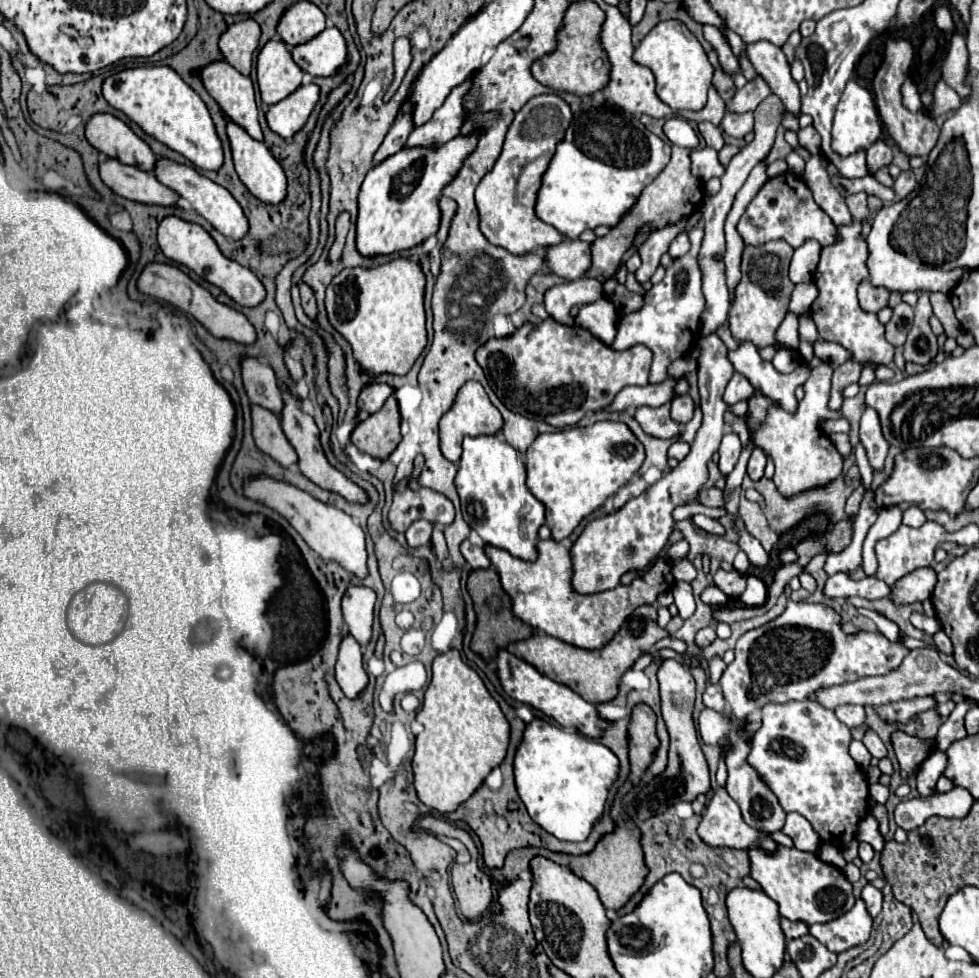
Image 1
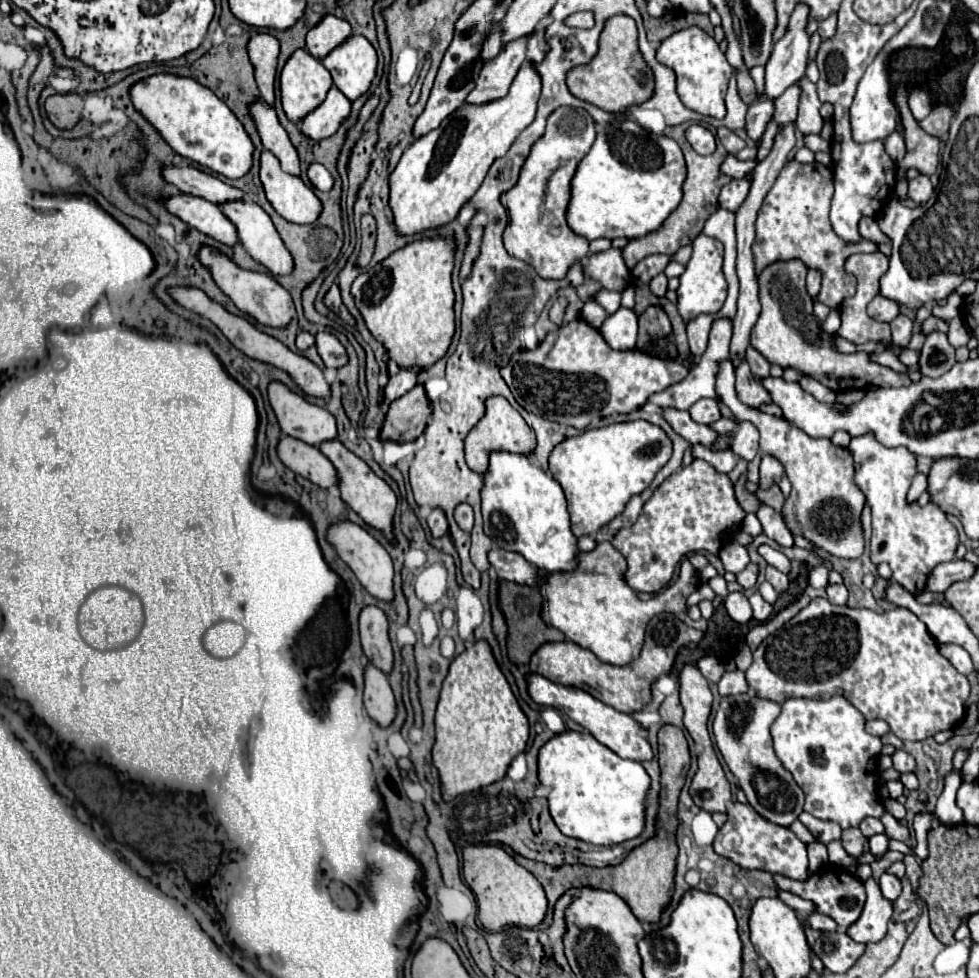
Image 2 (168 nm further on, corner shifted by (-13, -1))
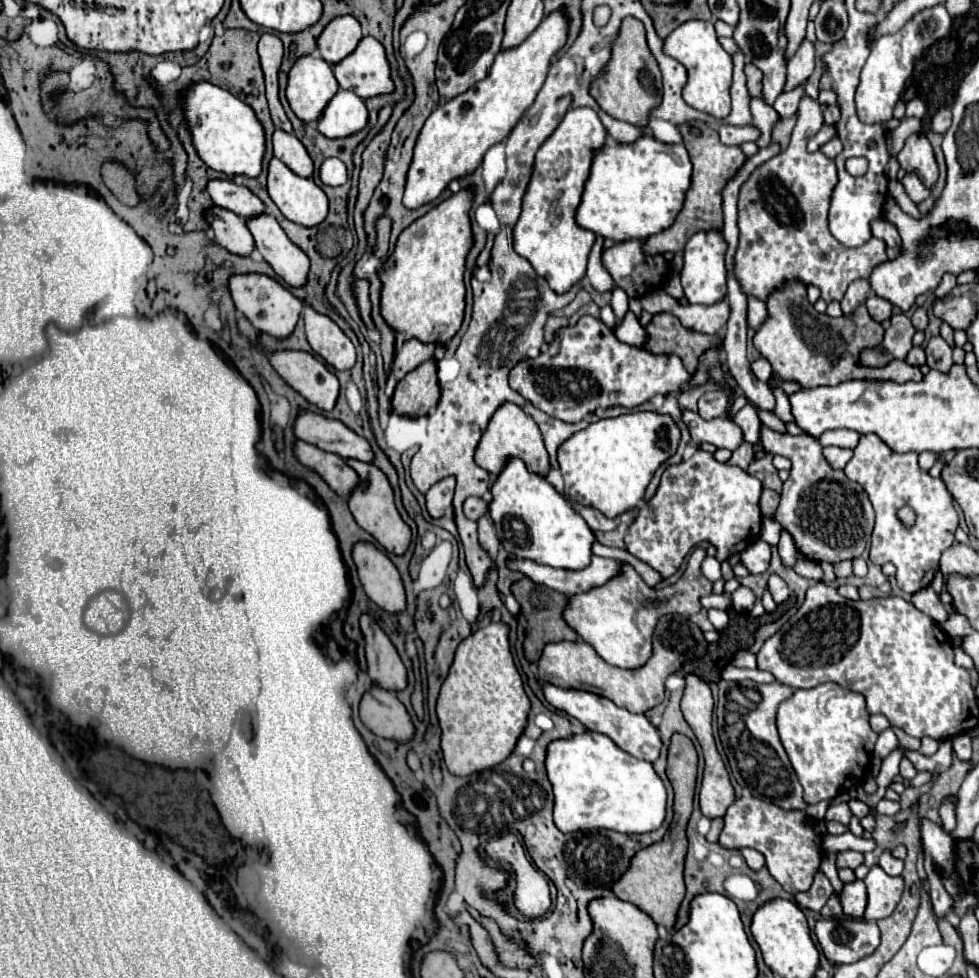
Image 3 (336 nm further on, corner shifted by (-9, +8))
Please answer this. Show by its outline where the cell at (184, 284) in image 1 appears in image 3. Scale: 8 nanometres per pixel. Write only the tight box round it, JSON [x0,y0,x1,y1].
[267,350,339,410]

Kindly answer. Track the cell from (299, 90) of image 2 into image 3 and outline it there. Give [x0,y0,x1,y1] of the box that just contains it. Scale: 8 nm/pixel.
[287,54,339,122]

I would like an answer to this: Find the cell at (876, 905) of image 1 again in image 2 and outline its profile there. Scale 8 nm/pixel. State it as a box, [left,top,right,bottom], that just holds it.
[879,873,901,901]

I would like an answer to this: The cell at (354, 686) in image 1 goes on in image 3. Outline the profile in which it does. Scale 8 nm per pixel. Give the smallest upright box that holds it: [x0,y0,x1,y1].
[359,682,415,742]

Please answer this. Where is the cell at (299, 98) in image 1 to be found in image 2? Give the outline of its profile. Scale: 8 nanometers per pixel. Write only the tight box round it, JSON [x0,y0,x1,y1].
[299,87,351,141]

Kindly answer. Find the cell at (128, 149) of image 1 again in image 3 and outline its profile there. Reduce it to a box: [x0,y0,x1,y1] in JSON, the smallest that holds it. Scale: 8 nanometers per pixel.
[207,180,265,218]

